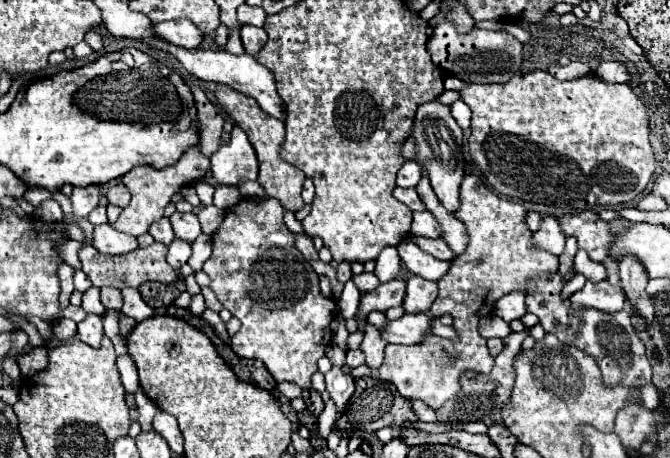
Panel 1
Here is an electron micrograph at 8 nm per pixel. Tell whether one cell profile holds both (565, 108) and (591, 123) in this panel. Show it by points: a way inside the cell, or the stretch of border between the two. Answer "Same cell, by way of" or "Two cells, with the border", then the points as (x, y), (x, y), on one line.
Same cell, by way of (577, 112)

